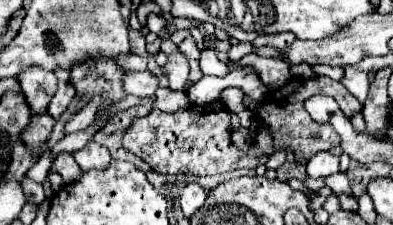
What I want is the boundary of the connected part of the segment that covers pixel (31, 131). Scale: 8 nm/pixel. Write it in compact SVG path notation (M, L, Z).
M38 113L38 117L30 117L30 123L22 131L22 141L30 147L38 147L48 139L52 127L54 127L54 119L48 113Z

